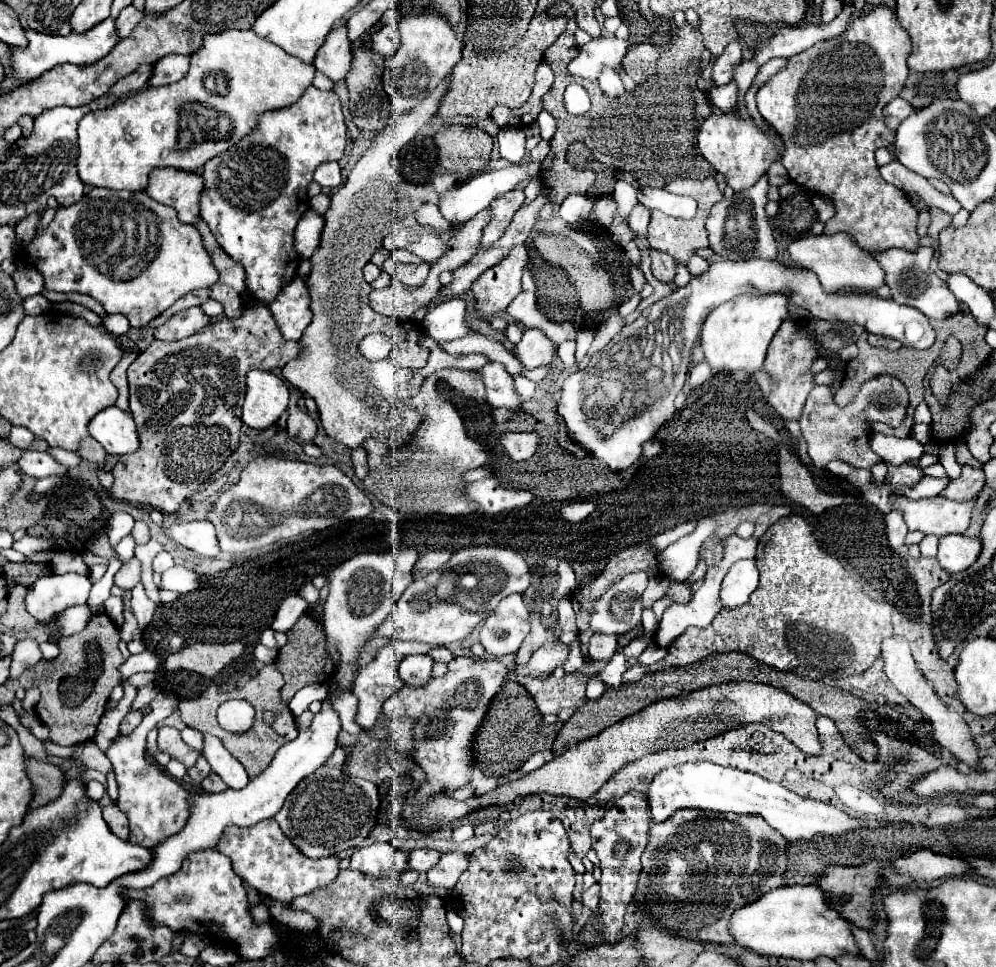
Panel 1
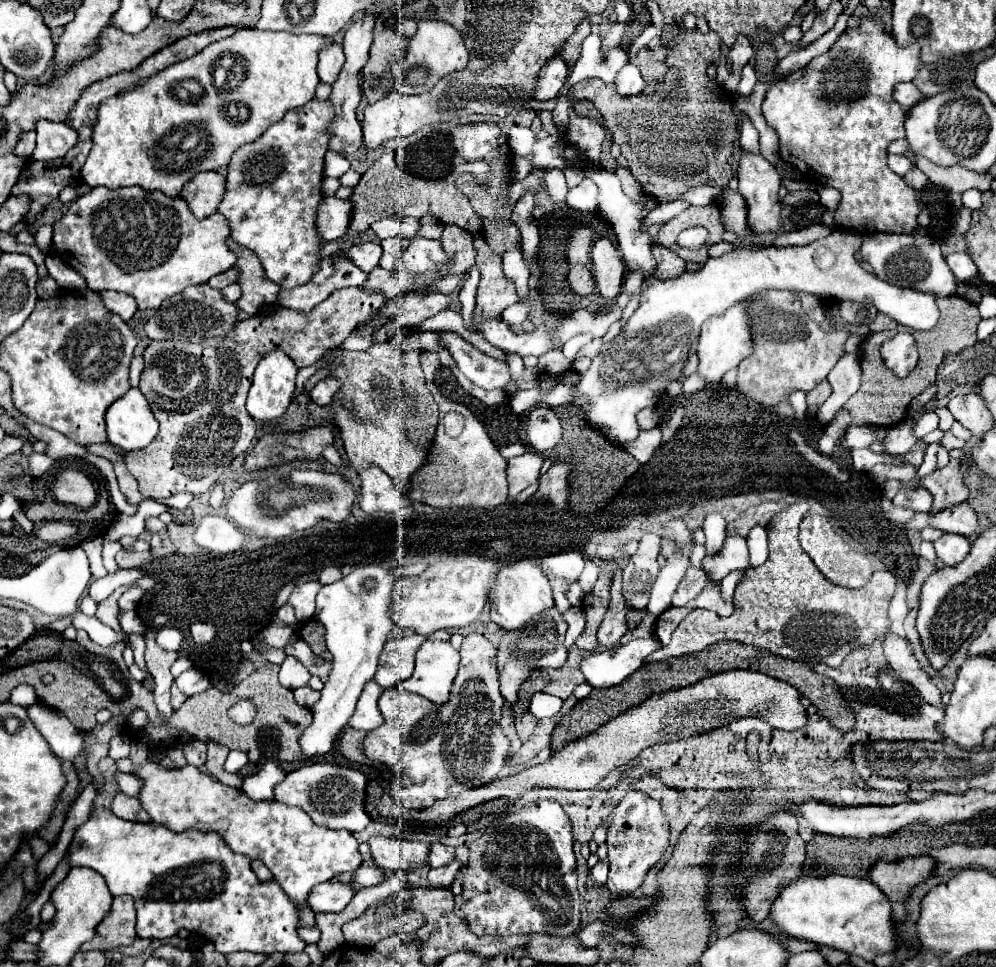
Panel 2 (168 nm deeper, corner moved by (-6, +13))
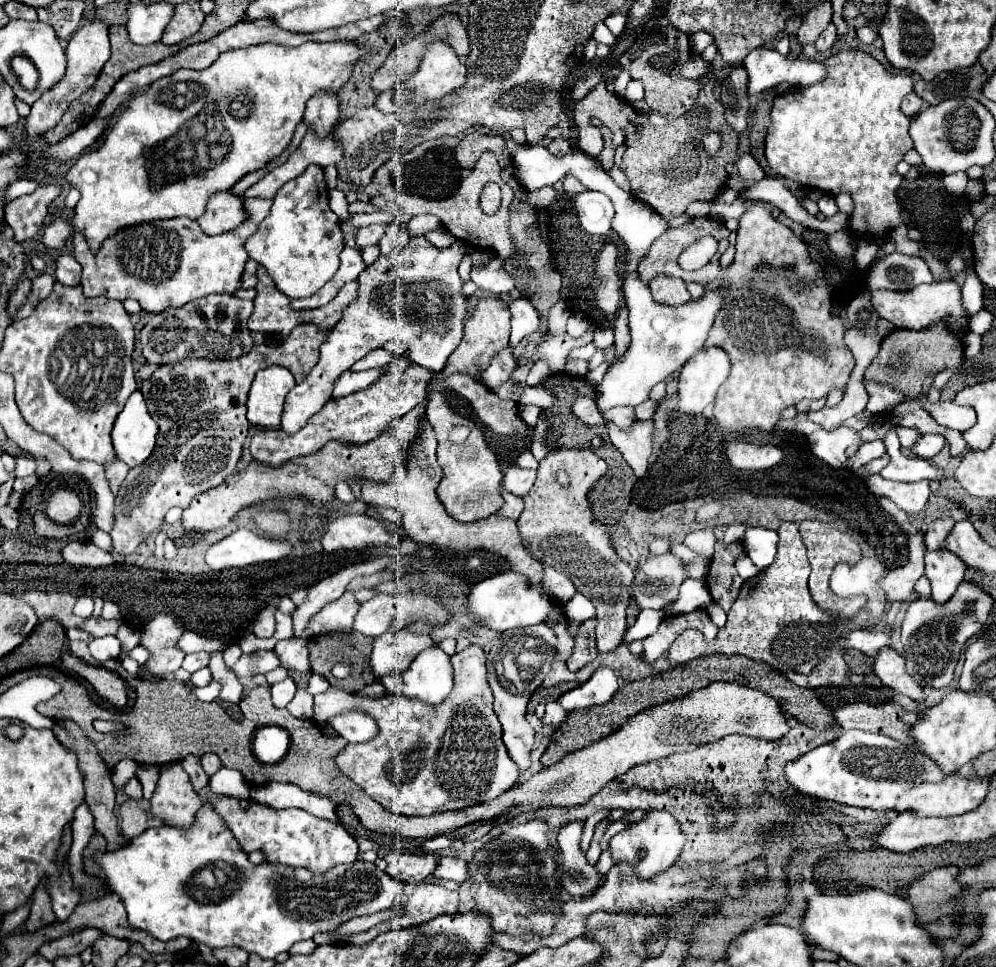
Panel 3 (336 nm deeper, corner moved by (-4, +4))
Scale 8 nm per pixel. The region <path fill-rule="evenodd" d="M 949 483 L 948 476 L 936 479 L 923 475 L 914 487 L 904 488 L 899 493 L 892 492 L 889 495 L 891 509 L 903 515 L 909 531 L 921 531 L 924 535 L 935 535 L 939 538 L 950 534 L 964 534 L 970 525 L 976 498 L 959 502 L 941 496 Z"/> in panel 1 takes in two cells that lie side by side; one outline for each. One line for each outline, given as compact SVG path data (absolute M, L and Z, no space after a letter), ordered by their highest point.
M923 475L917 485L912 488L904 488L899 491L900 496L908 496L909 499L918 500L922 498L931 498L941 496L942 491L948 487L950 478L947 476L940 479Z
M895 492L889 496L891 509L903 515L909 531L921 531L924 535L939 538L950 534L964 534L976 506L976 498L959 502L943 496L918 500Z

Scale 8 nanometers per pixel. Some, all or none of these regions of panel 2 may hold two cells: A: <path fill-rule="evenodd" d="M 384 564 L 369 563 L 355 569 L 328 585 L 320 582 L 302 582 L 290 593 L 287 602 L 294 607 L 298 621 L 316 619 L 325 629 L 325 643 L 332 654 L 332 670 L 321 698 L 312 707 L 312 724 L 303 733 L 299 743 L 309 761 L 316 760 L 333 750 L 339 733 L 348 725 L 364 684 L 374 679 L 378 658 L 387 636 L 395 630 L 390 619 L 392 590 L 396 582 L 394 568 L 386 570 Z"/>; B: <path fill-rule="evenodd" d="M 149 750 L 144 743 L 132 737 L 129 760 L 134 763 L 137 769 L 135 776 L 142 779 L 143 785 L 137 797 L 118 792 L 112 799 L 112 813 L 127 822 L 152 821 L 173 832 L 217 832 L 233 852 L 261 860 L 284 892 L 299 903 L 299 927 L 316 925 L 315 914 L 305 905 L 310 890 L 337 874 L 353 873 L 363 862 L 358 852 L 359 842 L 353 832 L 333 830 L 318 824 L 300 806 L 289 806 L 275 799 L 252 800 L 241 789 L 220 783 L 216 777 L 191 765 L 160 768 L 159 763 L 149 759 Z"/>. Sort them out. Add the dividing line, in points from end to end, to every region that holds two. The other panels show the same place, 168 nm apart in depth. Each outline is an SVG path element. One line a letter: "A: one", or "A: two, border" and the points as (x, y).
A: two, border (322, 584), (316, 594), (313, 618)
B: two, border (137, 797), (141, 807), (148, 813), (151, 820)

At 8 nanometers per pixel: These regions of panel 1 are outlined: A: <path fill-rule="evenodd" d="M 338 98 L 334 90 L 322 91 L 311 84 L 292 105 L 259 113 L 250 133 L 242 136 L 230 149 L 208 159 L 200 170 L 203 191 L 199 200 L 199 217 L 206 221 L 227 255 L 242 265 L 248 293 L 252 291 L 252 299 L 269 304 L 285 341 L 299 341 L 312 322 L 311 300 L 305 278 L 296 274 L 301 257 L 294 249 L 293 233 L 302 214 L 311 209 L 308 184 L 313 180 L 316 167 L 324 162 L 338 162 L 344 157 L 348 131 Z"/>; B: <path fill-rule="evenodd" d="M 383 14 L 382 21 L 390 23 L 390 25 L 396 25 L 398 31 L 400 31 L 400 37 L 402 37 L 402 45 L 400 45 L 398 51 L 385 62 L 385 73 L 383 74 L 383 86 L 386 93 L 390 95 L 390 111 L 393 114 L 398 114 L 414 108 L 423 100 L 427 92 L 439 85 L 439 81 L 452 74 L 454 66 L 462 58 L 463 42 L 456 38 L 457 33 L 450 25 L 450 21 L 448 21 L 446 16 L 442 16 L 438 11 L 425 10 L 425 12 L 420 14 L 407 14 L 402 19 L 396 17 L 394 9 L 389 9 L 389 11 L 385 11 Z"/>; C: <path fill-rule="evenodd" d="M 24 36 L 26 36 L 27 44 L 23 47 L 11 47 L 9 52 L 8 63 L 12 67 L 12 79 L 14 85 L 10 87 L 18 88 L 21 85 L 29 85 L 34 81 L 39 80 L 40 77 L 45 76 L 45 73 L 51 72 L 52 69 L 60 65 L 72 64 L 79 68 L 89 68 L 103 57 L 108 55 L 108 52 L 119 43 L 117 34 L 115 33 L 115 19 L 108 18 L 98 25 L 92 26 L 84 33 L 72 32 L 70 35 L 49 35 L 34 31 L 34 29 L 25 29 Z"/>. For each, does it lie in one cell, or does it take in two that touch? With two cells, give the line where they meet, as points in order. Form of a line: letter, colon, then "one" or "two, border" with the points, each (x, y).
A: two, border (296, 276), (280, 290), (268, 303)
B: one
C: one

